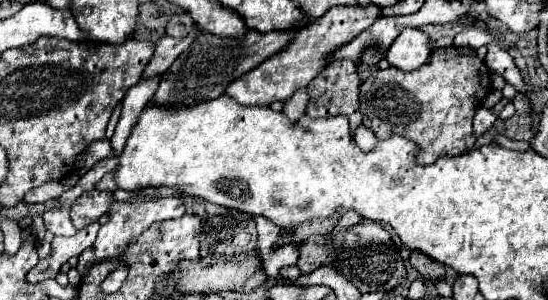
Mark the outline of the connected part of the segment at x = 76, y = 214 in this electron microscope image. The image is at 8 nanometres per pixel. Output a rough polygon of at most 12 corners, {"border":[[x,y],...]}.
{"border":[[84,192],[70,218],[78,230],[104,216],[114,192]]}

